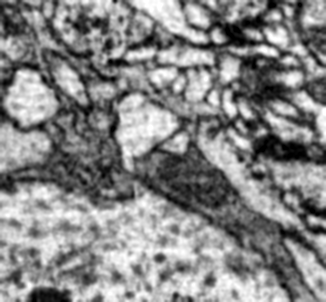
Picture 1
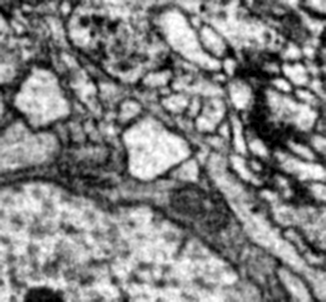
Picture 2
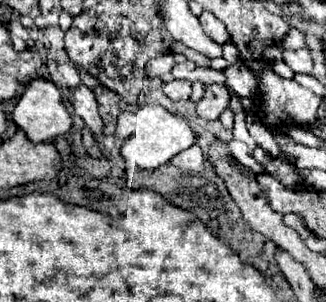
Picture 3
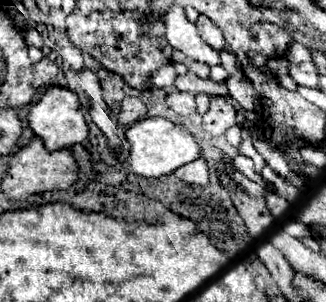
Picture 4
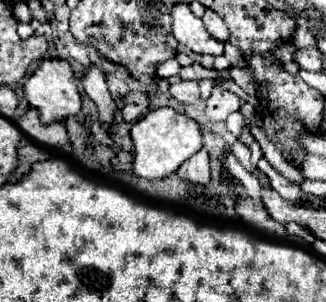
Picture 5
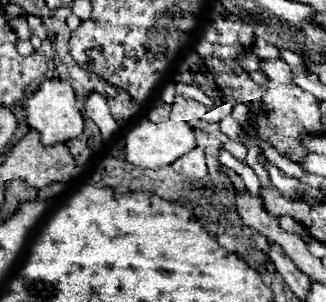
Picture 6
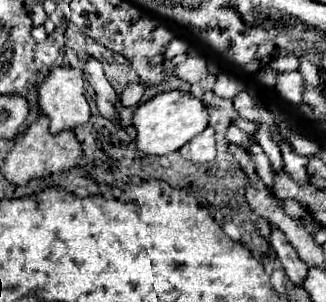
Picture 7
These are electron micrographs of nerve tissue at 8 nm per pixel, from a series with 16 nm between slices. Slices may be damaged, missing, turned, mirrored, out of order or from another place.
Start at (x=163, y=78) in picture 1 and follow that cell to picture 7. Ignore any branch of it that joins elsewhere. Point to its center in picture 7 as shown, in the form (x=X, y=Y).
(x=192, y=68)

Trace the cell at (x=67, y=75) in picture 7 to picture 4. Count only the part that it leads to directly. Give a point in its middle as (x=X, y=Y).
(x=57, y=119)

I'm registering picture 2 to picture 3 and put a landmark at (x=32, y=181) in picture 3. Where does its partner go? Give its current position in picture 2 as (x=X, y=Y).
(x=33, y=168)

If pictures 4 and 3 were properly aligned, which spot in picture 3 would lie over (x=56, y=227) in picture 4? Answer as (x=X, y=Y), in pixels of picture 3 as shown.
(x=40, y=219)

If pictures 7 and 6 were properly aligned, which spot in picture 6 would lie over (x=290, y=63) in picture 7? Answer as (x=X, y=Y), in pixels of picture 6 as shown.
(x=273, y=53)

